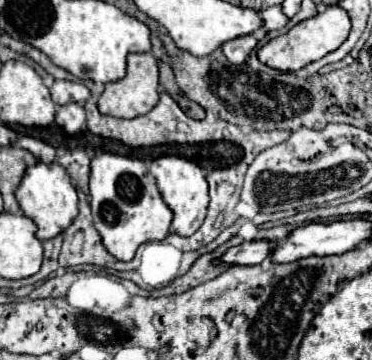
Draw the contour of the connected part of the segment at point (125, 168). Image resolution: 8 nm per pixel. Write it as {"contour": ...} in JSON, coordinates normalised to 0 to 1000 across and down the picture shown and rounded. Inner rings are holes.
{"contour":[[[280,422],[242,456],[242,572],[253,633],[274,656],[280,689],[317,722],[349,728],[376,678],[441,667],[457,644],[462,583],[435,556],[419,500],[371,439]]]}

